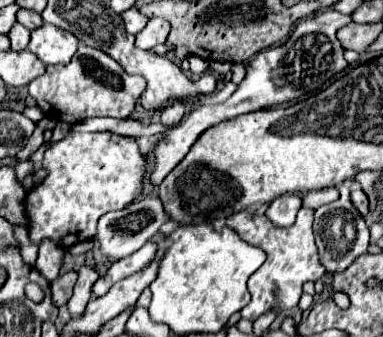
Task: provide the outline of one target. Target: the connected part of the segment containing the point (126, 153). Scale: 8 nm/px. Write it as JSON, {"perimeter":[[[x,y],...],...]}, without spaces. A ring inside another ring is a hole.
{"perimeter":[[[69,130],[63,140],[53,142],[43,154],[43,170],[47,172],[45,180],[33,186],[25,194],[25,216],[27,216],[27,232],[33,244],[41,244],[43,240],[51,240],[61,248],[69,248],[77,242],[85,242],[93,238],[93,230],[97,220],[111,212],[129,206],[143,192],[143,176],[147,172],[147,158],[141,152],[139,144],[131,136],[119,136],[113,132],[93,132],[81,134]]]}

